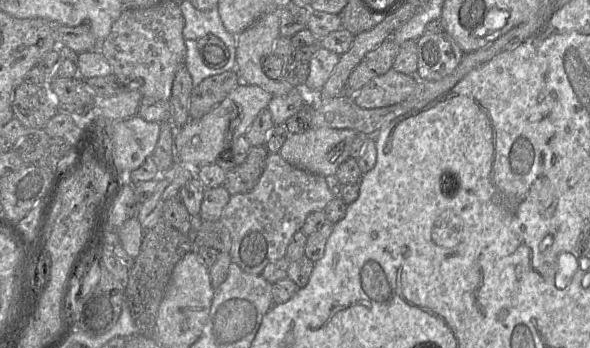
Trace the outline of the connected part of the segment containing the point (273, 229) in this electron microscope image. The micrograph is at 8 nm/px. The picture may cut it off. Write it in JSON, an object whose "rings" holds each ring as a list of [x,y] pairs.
{"rings":[[[279,153],[269,154],[264,171],[254,189],[249,193],[231,195],[222,211],[220,221],[228,229],[232,240],[229,252],[232,262],[246,273],[261,275],[269,263],[285,257],[291,238],[294,233],[300,231],[307,216],[315,211],[323,211],[333,198],[324,176],[290,165]]]}

